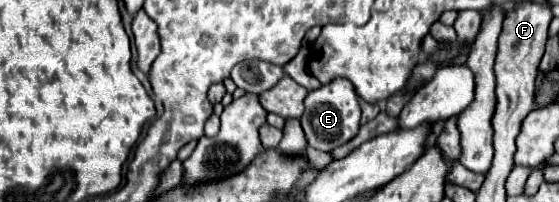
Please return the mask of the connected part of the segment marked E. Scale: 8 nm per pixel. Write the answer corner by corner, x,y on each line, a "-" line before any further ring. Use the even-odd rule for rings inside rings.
334,79
320,89
314,89
304,99
306,111
302,115
302,129
306,133
308,145
320,151
332,151
334,147
350,141
360,127
360,99
348,79

